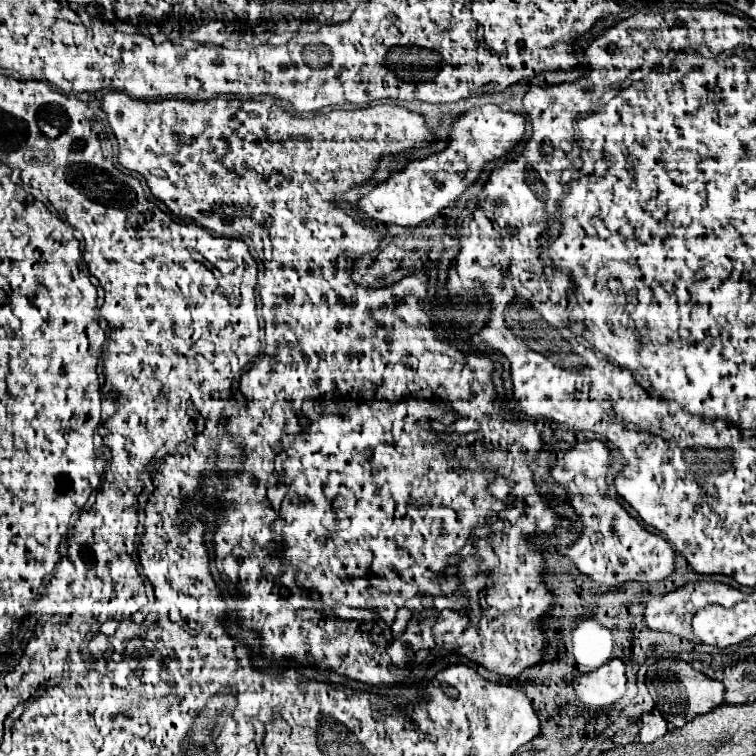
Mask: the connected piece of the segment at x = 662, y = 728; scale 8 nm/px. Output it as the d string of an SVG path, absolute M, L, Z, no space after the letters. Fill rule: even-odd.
M645 714L641 720L641 730L639 730L639 742L641 744L653 744L655 740L663 738L667 732L667 722L663 716L657 714Z

